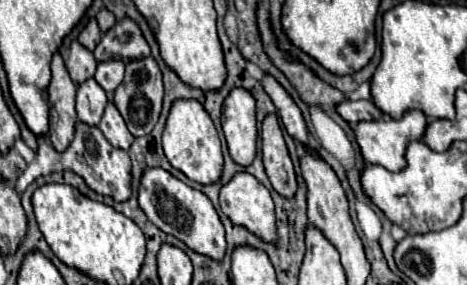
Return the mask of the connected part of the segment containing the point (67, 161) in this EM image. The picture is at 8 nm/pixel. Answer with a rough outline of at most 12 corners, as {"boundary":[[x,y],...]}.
{"boundary":[[76,123],[58,153],[38,137],[36,159],[18,177],[74,171],[90,189],[130,197],[130,157],[98,127]]}

